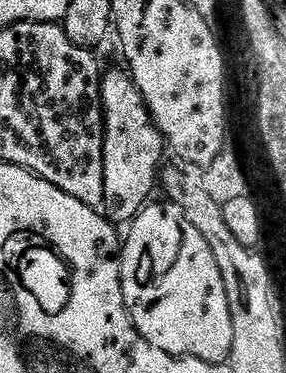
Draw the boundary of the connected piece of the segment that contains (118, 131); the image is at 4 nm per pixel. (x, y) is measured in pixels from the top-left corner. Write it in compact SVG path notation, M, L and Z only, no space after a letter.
M104 73L99 87L103 112L103 205L101 210L115 224L130 223L152 197L151 189L157 186L157 175L161 170L159 161L163 158L163 150L165 154L163 135L151 121L151 116L143 104L143 97L136 89L130 73L122 73Z

